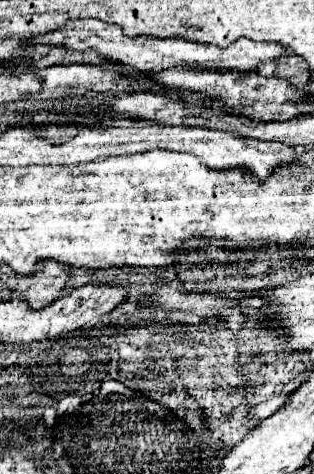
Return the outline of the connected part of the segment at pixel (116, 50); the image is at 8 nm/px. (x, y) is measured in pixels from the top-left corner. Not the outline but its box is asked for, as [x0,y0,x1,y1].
[29,19,285,73]

